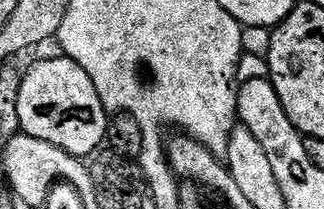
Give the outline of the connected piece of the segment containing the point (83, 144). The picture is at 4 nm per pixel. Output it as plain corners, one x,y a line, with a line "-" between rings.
57,56
36,62
20,79
18,120
21,131
46,140
46,144
54,144
78,159
95,155
105,145
109,117
94,88
94,80
90,80
74,60

